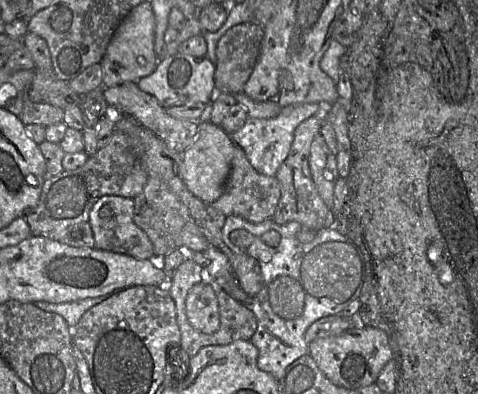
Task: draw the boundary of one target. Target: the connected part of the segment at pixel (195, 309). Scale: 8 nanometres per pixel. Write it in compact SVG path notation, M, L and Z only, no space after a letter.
M210 281L194 285L185 300L186 316L190 325L204 334L215 333L220 325L218 289Z

